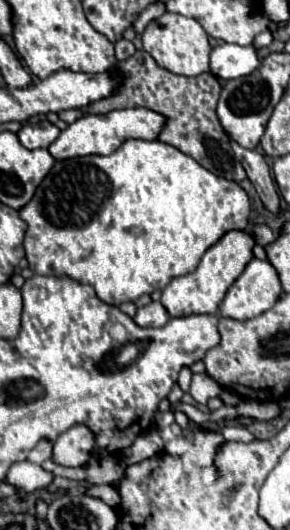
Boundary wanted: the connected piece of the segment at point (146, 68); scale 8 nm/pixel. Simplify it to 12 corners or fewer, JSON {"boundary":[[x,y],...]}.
{"boundary":[[146,50],[116,62],[112,96],[58,116],[142,106],[156,140],[216,176],[246,178],[218,122],[220,84],[160,68]]}

